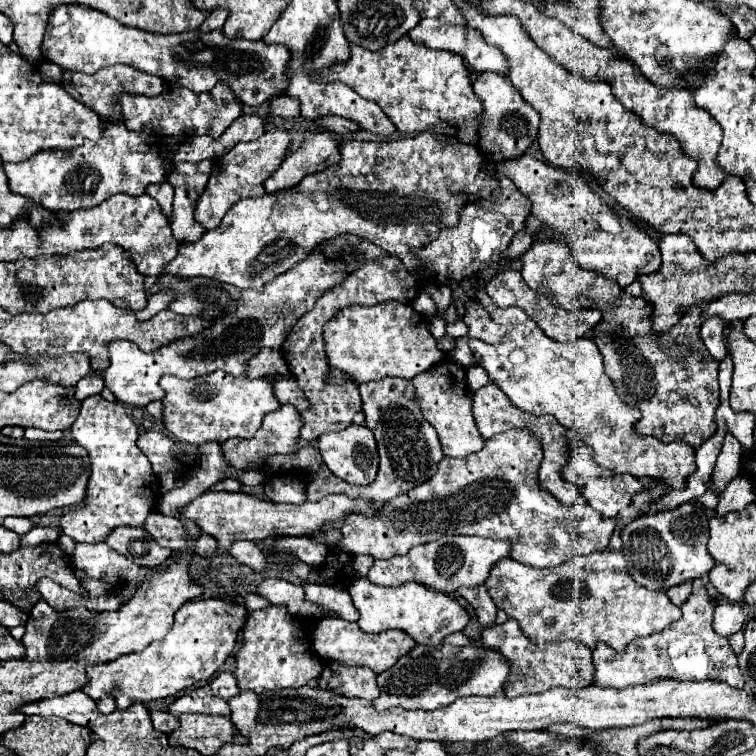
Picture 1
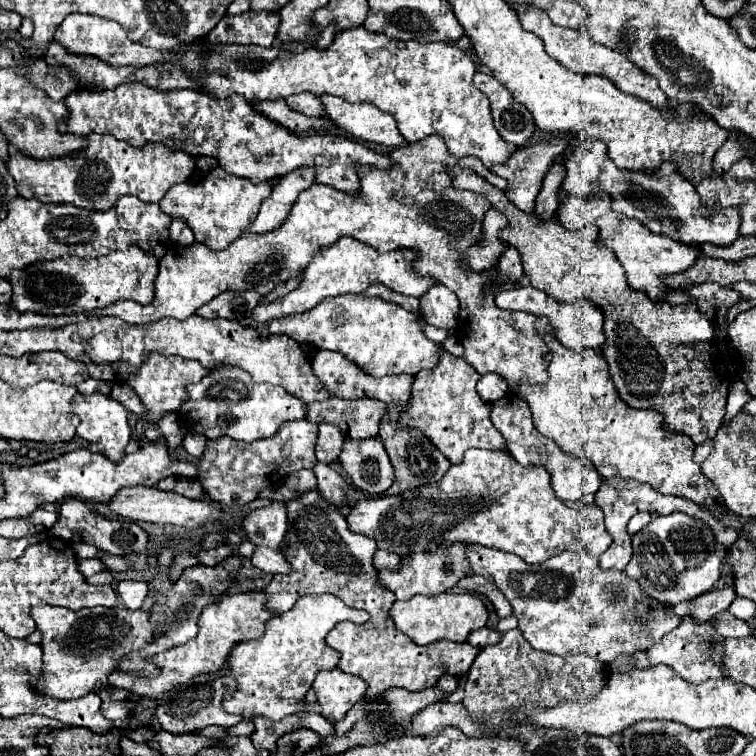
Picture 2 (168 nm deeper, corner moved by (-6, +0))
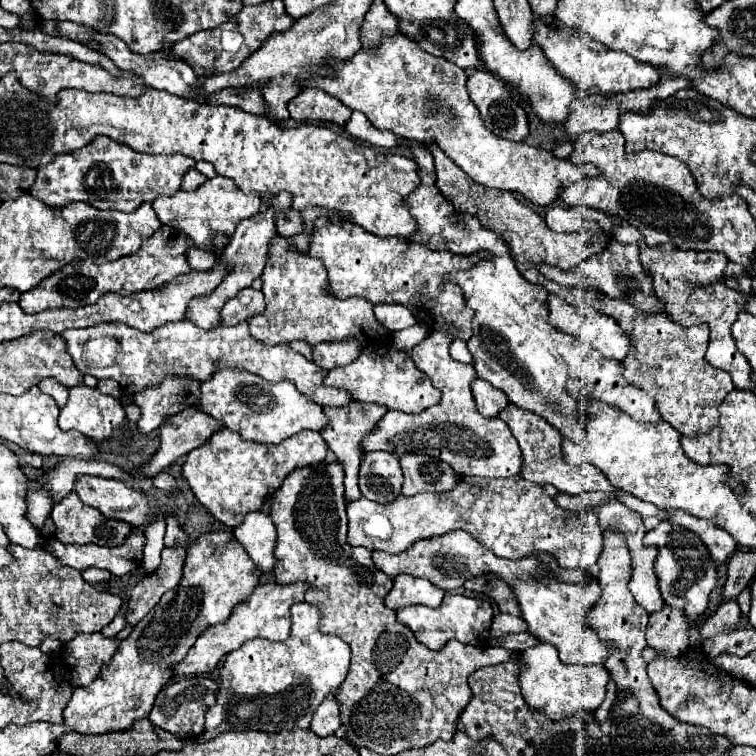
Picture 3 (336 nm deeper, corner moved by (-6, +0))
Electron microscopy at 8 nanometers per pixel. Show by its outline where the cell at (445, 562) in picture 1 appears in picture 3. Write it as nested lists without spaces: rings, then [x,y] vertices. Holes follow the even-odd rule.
[[[400,574],[394,578],[394,588],[388,592],[384,604],[392,610],[412,606],[412,604],[424,604],[424,606],[438,606],[442,604],[444,590],[436,588],[432,582],[424,578],[414,578],[408,574]]]

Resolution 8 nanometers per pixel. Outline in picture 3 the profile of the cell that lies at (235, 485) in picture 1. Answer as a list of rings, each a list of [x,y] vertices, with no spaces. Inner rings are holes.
[[[160,472],[156,478],[152,478],[152,484],[156,488],[160,488],[160,490],[166,490],[166,492],[178,490],[178,482],[170,474],[166,474],[166,472]]]

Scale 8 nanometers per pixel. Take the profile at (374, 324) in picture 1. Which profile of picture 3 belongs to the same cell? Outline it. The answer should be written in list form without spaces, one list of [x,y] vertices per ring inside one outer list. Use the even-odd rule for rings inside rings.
[[[276,236],[270,244],[266,268],[260,276],[262,292],[266,298],[266,312],[248,320],[250,334],[268,346],[290,344],[294,340],[308,342],[310,346],[320,342],[336,342],[354,338],[362,348],[374,340],[386,340],[388,330],[376,320],[374,306],[364,298],[340,300],[330,294],[327,271],[318,258],[310,258],[304,252],[290,252],[290,238]]]

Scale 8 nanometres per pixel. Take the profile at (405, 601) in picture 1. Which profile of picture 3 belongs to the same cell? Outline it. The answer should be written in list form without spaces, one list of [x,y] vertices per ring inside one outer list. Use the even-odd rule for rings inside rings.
[[[446,594],[442,604],[438,608],[428,608],[428,606],[408,606],[396,612],[398,620],[406,624],[418,642],[422,642],[430,650],[440,650],[448,640],[458,640],[462,644],[472,644],[472,646],[486,646],[488,636],[490,636],[490,626],[492,626],[492,606],[486,600],[480,598],[470,598],[470,596],[460,596],[460,594]]]

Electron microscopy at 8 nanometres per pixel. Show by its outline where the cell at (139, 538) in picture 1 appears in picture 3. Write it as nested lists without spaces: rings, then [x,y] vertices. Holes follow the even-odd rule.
[[[76,492],[54,506],[52,520],[56,524],[56,538],[64,544],[92,542],[98,546],[116,546],[122,544],[132,530],[130,524],[104,518],[96,508],[82,504]]]

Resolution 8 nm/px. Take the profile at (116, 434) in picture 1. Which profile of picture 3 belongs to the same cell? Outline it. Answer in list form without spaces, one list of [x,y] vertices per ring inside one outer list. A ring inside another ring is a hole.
[[[84,384],[70,388],[68,402],[60,408],[60,428],[78,430],[94,442],[110,438],[124,420],[124,406],[116,398]]]

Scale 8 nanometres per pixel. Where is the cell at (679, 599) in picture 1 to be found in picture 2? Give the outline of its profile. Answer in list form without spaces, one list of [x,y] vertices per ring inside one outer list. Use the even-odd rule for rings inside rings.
[[[726,586],[722,590],[710,590],[698,596],[698,600],[686,600],[686,604],[676,604],[674,612],[684,618],[686,614],[692,616],[698,622],[712,620],[716,614],[726,612],[732,600],[736,598],[736,592],[732,586]]]

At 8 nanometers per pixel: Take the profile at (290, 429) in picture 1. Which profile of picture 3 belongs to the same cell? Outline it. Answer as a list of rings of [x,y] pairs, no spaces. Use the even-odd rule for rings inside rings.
[[[228,428],[216,432],[212,442],[196,448],[188,454],[182,468],[184,478],[188,480],[198,502],[214,514],[220,522],[234,528],[242,524],[246,512],[260,512],[262,504],[282,486],[282,480],[296,468],[304,464],[322,462],[328,454],[328,446],[318,432],[302,430],[292,438],[286,438],[278,446],[266,446],[258,442],[248,442],[230,432]]]

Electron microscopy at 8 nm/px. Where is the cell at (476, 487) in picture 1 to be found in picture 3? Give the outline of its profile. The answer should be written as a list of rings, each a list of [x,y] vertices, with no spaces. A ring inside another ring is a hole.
[[[464,476],[458,486],[442,494],[416,494],[416,496],[398,496],[390,504],[374,504],[366,498],[360,498],[348,504],[348,544],[364,546],[368,550],[384,550],[388,554],[398,554],[408,550],[414,542],[422,538],[442,536],[452,530],[464,530],[472,534],[482,546],[490,548],[500,558],[524,558],[532,552],[552,554],[562,568],[584,568],[592,574],[598,572],[596,560],[602,552],[602,528],[598,526],[598,516],[594,512],[572,512],[560,508],[540,484],[528,482],[522,476],[512,478],[478,478]]]

